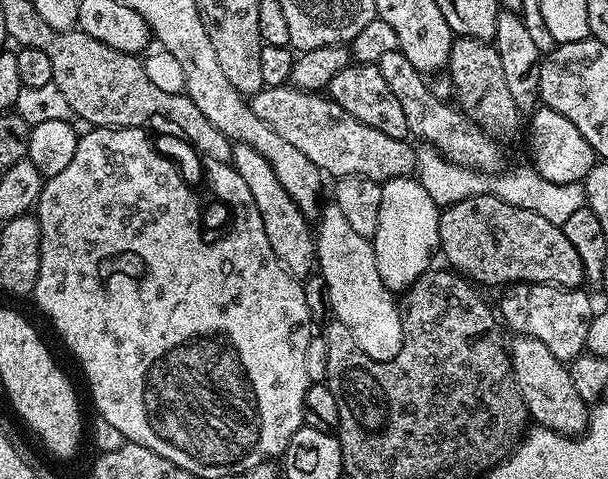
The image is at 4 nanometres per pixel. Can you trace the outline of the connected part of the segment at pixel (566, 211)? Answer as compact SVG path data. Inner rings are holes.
M436 151L421 152L419 163L416 165L416 175L421 181L423 190L431 194L431 198L439 206L448 206L466 200L472 196L497 196L511 206L519 206L523 210L531 210L531 214L539 214L547 218L547 222L562 226L575 214L575 210L586 207L584 183L560 185L547 182L532 166L513 168L502 171L500 175L479 172L476 168L464 168L462 164L451 164Z

